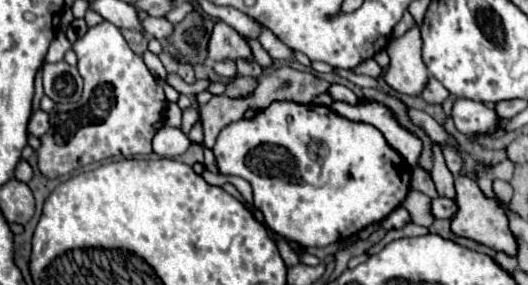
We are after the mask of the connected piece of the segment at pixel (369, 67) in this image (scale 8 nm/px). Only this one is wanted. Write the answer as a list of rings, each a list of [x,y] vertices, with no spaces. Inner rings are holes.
[[[371,58],[371,60],[367,60],[367,62],[359,64],[359,66],[355,66],[353,72],[355,72],[355,74],[369,74],[369,76],[375,76],[375,74],[381,72],[381,68],[379,68],[379,64]]]

